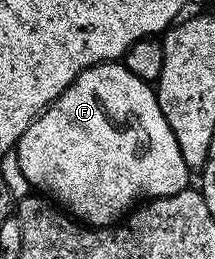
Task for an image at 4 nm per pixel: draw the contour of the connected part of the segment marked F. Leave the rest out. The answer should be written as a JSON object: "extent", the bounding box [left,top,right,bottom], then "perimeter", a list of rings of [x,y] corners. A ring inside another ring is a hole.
{"extent":[16,62,192,228],"perimeter":[[[122,62],[97,64],[83,70],[68,86],[68,90],[61,92],[34,119],[32,126],[28,126],[28,130],[24,130],[24,134],[18,139],[16,151],[19,156],[20,169],[23,170],[24,177],[30,183],[31,189],[37,190],[49,197],[51,201],[57,202],[71,217],[95,228],[113,226],[119,223],[139,202],[159,196],[171,196],[184,190],[191,183],[192,170],[186,165],[184,158],[180,158],[180,146],[176,146],[176,134],[172,134],[172,126],[168,126],[168,122],[164,122],[164,114],[158,105],[155,89],[147,81],[136,78],[136,74],[129,72],[125,63]]]}

